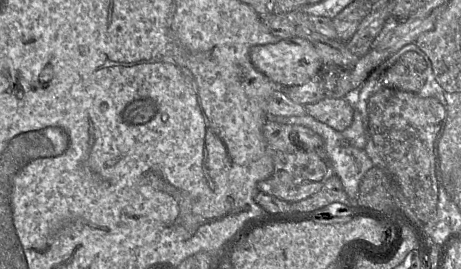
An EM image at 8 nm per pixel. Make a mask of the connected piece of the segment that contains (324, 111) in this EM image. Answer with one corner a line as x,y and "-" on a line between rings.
326,98
304,107
306,114
339,132
351,125
355,114
352,102
346,98

